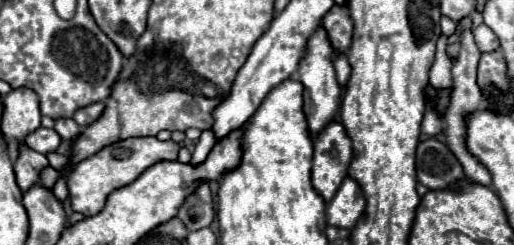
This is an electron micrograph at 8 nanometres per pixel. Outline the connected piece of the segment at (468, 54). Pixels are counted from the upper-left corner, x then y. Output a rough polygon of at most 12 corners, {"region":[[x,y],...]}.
{"region":[[471,18],[459,22],[459,60],[443,116],[449,150],[471,182],[491,174],[465,148],[465,116],[485,106]]}

